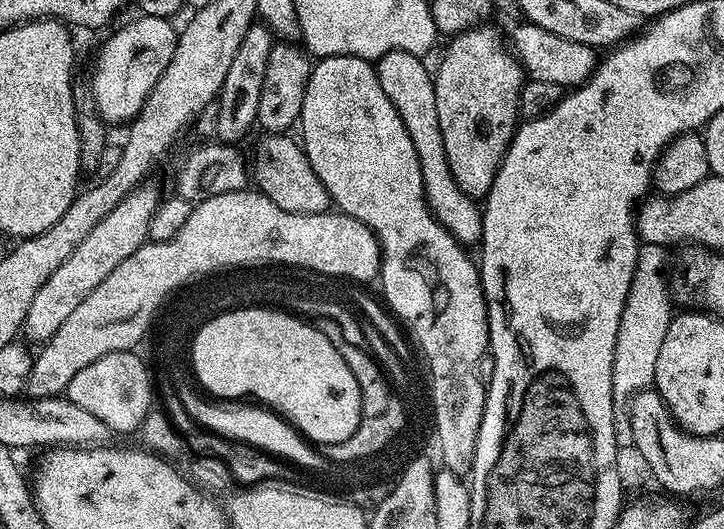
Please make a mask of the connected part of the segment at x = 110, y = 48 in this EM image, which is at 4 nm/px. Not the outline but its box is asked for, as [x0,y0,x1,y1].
[90,15,178,126]

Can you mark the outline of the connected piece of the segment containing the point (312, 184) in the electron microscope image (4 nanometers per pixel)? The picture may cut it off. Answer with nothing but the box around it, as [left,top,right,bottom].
[250,134,330,214]

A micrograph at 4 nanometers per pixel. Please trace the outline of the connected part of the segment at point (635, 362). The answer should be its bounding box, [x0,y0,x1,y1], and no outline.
[612,243,674,404]

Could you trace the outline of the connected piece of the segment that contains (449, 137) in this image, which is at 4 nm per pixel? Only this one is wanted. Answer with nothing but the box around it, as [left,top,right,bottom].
[434,27,526,202]

